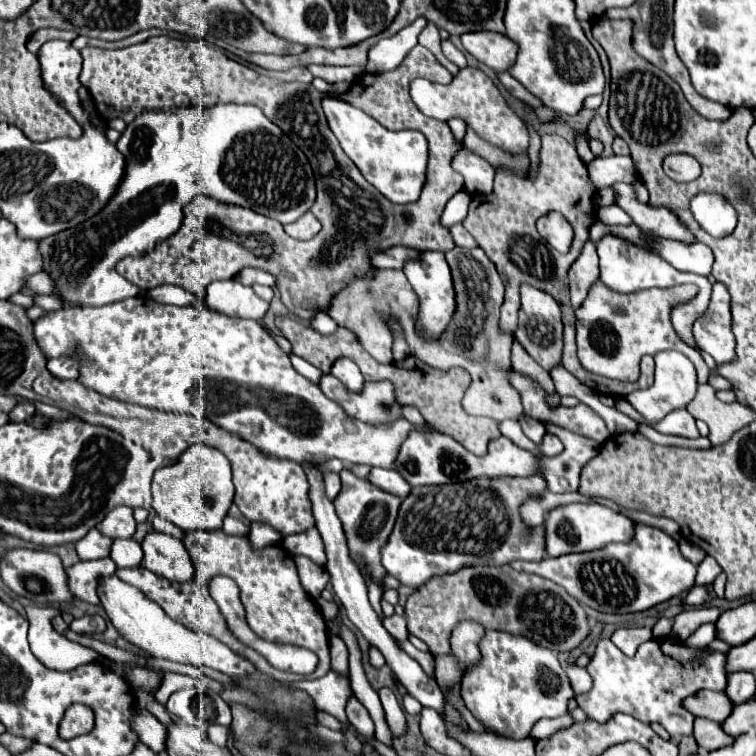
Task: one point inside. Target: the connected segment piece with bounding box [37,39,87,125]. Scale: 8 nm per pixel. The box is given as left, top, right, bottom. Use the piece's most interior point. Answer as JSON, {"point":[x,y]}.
{"point":[60,62]}

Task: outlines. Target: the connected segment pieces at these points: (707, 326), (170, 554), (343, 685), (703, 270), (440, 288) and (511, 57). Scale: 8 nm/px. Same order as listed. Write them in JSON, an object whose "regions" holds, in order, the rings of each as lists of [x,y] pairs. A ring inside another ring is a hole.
{"regions":[[[[723,283],[713,285],[711,305],[705,311],[703,319],[703,341],[697,339],[701,345],[699,349],[709,353],[717,365],[734,361],[736,340],[732,332],[731,295]]],[[[149,531],[141,541],[141,549],[145,553],[141,563],[145,569],[179,583],[193,577],[193,563],[181,539]]],[[[333,669],[321,677],[321,679],[313,679],[313,681],[299,681],[293,683],[293,689],[301,689],[305,691],[313,701],[315,707],[337,717],[339,721],[347,723],[347,715],[345,715],[345,705],[351,697],[351,687],[349,687],[349,677],[335,673]]],[[[657,241],[655,251],[661,259],[671,263],[679,271],[691,271],[707,277],[711,273],[713,265],[713,253],[707,245],[695,243],[695,245],[685,245],[679,241]]],[[[419,251],[419,255],[415,259],[409,259],[403,267],[403,273],[407,275],[411,287],[415,289],[415,293],[421,299],[421,307],[419,307],[419,321],[417,321],[417,329],[435,339],[441,335],[441,331],[449,325],[453,309],[455,309],[455,291],[453,291],[453,283],[451,283],[451,273],[449,273],[449,265],[445,261],[445,255],[441,251]]],[[[467,33],[461,37],[461,43],[467,53],[493,71],[507,71],[517,59],[517,45],[499,33]]]]}

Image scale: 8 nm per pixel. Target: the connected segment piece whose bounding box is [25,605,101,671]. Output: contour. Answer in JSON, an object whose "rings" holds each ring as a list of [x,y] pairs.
{"rings":[[[36,605],[25,607],[29,619],[29,645],[33,655],[49,669],[55,671],[73,671],[81,665],[101,661],[101,655],[89,647],[83,647],[75,641],[65,639],[51,625],[51,619],[61,613],[51,606]]]}

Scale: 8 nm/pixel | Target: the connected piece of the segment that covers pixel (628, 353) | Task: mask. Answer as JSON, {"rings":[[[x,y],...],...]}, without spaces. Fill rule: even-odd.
{"rings":[[[597,281],[591,287],[589,297],[575,311],[577,313],[577,349],[581,365],[597,375],[617,379],[617,381],[637,381],[639,379],[639,361],[643,355],[655,355],[663,349],[679,349],[687,355],[695,369],[697,381],[707,383],[709,367],[705,365],[699,351],[685,345],[671,325],[671,309],[675,305],[695,299],[699,293],[697,285],[679,285],[673,289],[649,289],[629,295],[619,295]]]}

